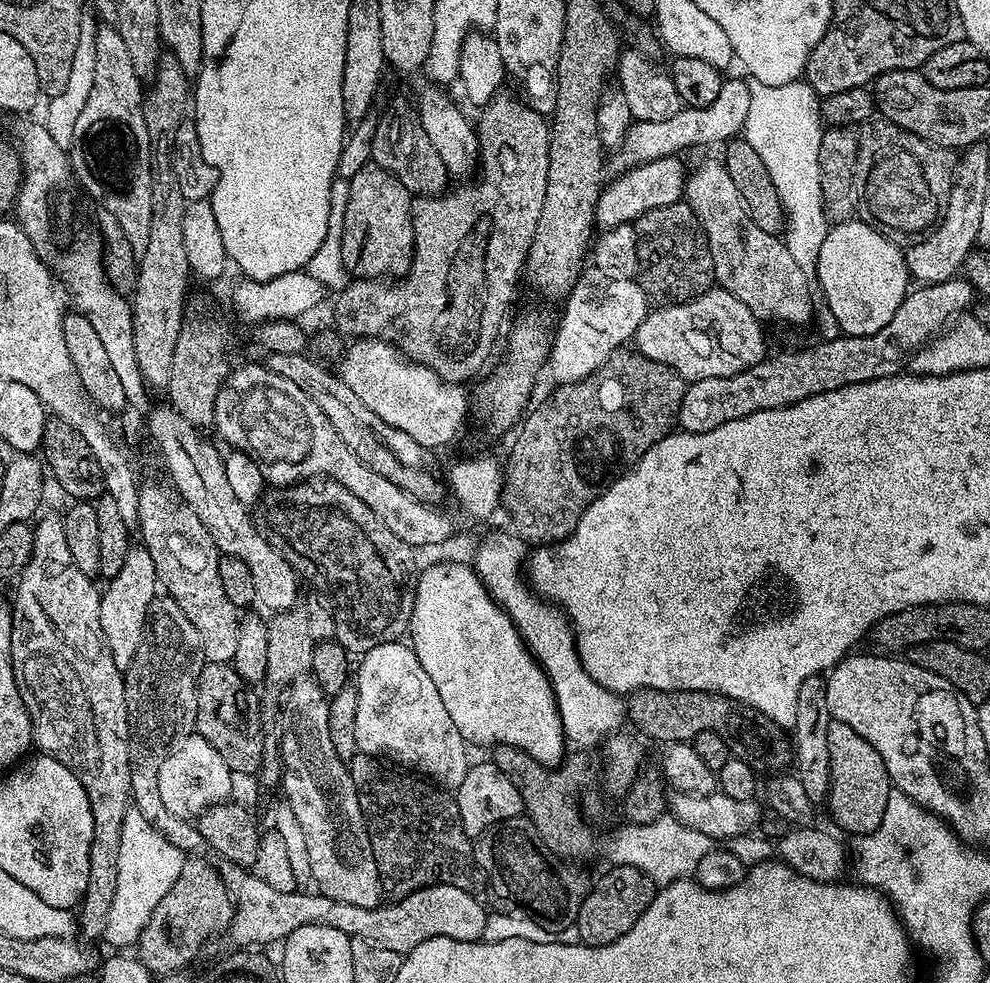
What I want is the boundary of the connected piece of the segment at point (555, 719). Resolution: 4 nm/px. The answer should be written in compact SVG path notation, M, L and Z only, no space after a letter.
M471 563L432 564L423 572L424 569L416 580L410 647L416 652L418 662L422 662L422 670L430 674L430 682L434 682L438 689L438 694L446 705L446 714L454 718L458 734L462 734L464 741L472 746L505 744L521 748L544 768L563 764L566 759L566 737L554 690L539 661L524 643L514 621L492 599Z

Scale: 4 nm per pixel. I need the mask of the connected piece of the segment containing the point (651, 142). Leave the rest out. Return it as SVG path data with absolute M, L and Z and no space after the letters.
M728 78L725 79L722 90L718 90L718 98L714 98L714 102L710 102L708 106L681 107L680 112L666 122L633 122L615 153L617 162L621 164L620 168L627 170L663 156L678 154L682 148L692 148L695 144L716 144L719 140L727 142L739 137L750 108L748 85L745 79L742 81Z

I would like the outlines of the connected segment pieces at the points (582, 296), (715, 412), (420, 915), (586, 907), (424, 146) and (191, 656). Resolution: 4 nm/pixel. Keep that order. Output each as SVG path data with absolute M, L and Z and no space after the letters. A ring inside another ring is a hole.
M584 270L581 271L576 285L563 301L562 307L564 307L564 313L560 316L560 325L554 328L546 361L547 367L549 369L552 367L552 376L556 379L557 385L573 384L586 379L590 374L594 374L594 370L604 365L606 358L610 358L610 354L623 349L627 345L624 343L627 340L629 343L635 337L638 326L648 315L650 301L635 279L623 280L607 276L604 272Z
M963 278L916 286L905 296L898 310L894 310L894 318L890 318L882 330L874 330L874 334L836 334L833 340L824 340L813 348L769 355L733 376L691 381L684 389L676 415L677 425L685 432L714 430L714 426L734 422L734 418L746 418L746 414L758 410L774 410L842 386L895 376L917 348L928 343L957 314L973 307L972 296L972 285Z
M235 866L225 869L222 872L224 883L229 889L235 890L243 901L240 919L236 920L236 929L228 931L227 937L229 941L236 943L235 947L240 950L264 946L260 944L272 944L275 940L276 943L282 942L294 930L298 930L298 926L325 924L334 930L342 930L342 934L350 938L366 938L378 946L386 946L386 950L407 954L414 950L414 946L439 936L455 940L480 940L489 915L476 901L477 897L473 893L458 890L458 886L435 884L404 896L401 900L385 903L379 908L367 908L349 906L347 902L334 902L334 898L329 896L311 896L303 890L274 890L274 886L270 886L263 878L240 884L245 873Z
M621 864L609 867L609 872L601 874L597 880L589 887L588 897L582 902L582 906L576 915L576 926L581 941L592 948L606 946L622 934L626 934L642 918L646 906L656 897L658 885L642 870L622 866Z
M404 100L390 101L384 113L379 113L372 139L371 163L392 172L413 197L438 196L449 187L448 171L442 158L438 158L438 153L434 151L430 138L426 138L426 130L422 130L419 111Z
M157 595L152 602L152 611L148 613L138 654L134 654L130 666L122 672L128 711L131 803L159 835L166 837L185 854L203 849L204 839L199 827L166 810L162 794L158 794L158 770L170 749L193 735L198 714L198 678L205 663L202 638L198 638L194 622L182 614L182 606L178 606L172 596Z

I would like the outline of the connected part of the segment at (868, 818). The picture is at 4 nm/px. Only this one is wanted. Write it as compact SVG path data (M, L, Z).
M833 719L828 721L826 742L830 750L832 775L828 783L826 809L832 815L833 822L841 828L841 833L853 832L856 838L867 836L876 829L878 822L882 822L882 814L886 812L886 798L894 791L882 762L882 754L878 754L878 750L874 750L874 746L870 746L862 734L854 734L846 722Z

